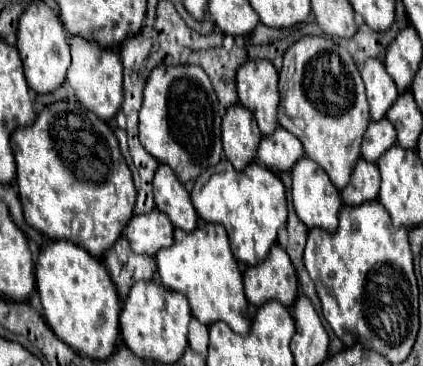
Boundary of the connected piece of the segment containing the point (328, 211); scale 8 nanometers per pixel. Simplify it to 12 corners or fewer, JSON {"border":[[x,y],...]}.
{"border":[[309,157],[295,163],[293,205],[309,229],[335,233],[341,203]]}

